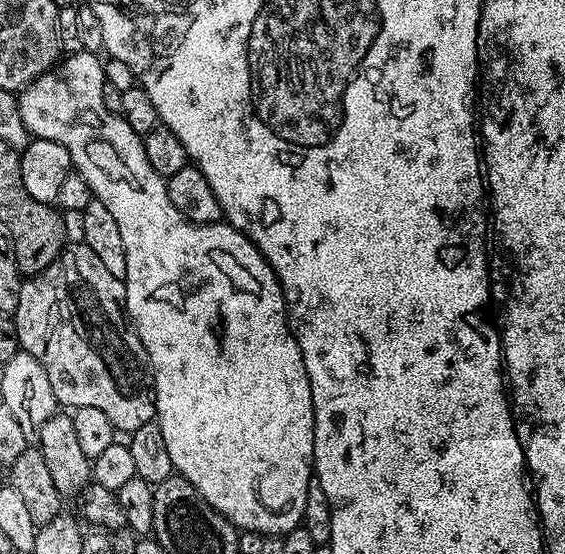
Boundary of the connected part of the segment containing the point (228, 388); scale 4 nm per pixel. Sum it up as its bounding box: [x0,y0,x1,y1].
[17,52,314,538]

